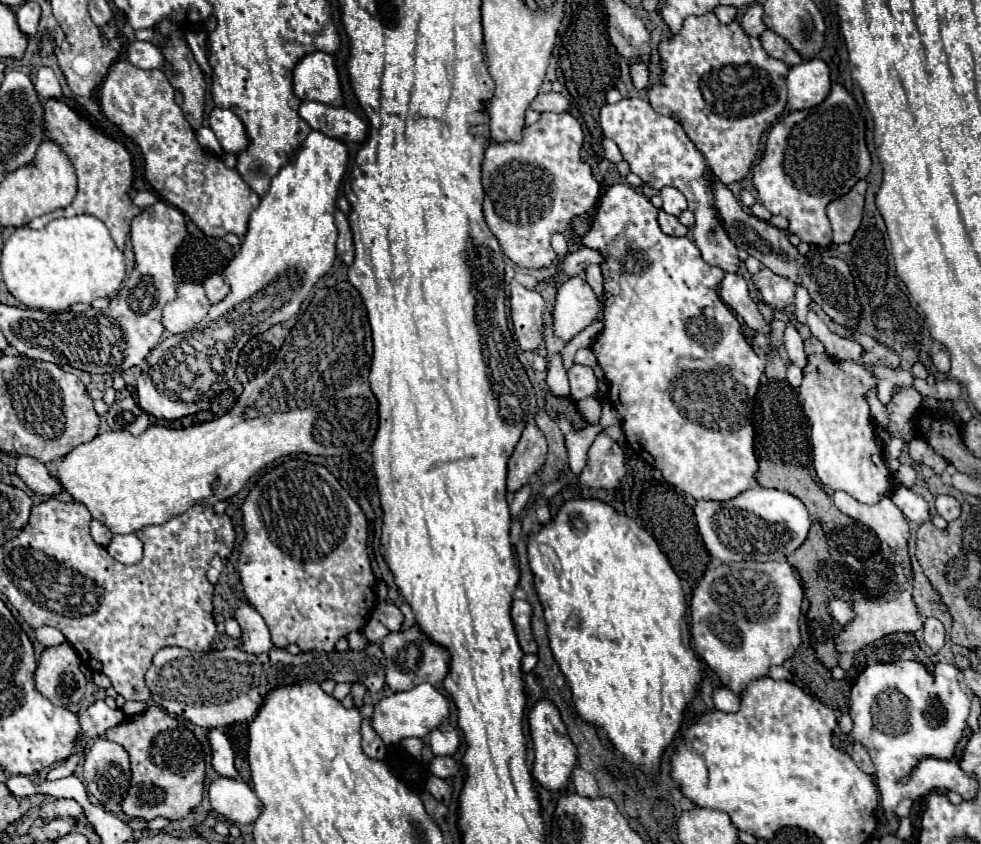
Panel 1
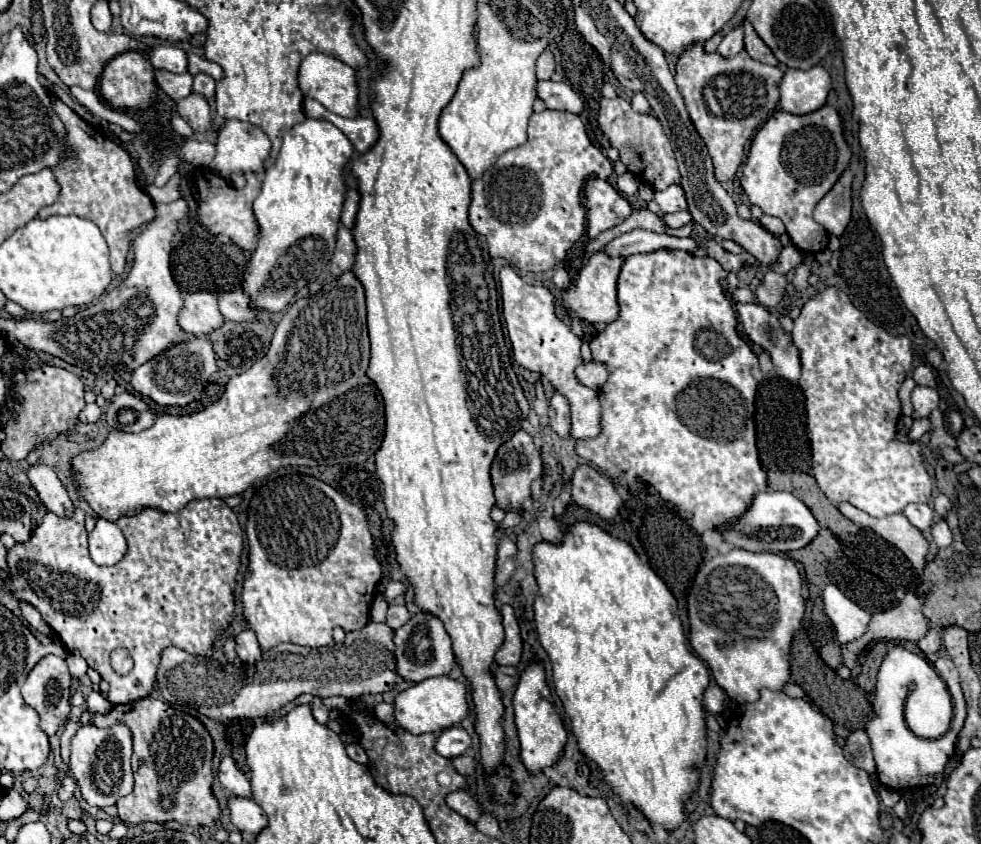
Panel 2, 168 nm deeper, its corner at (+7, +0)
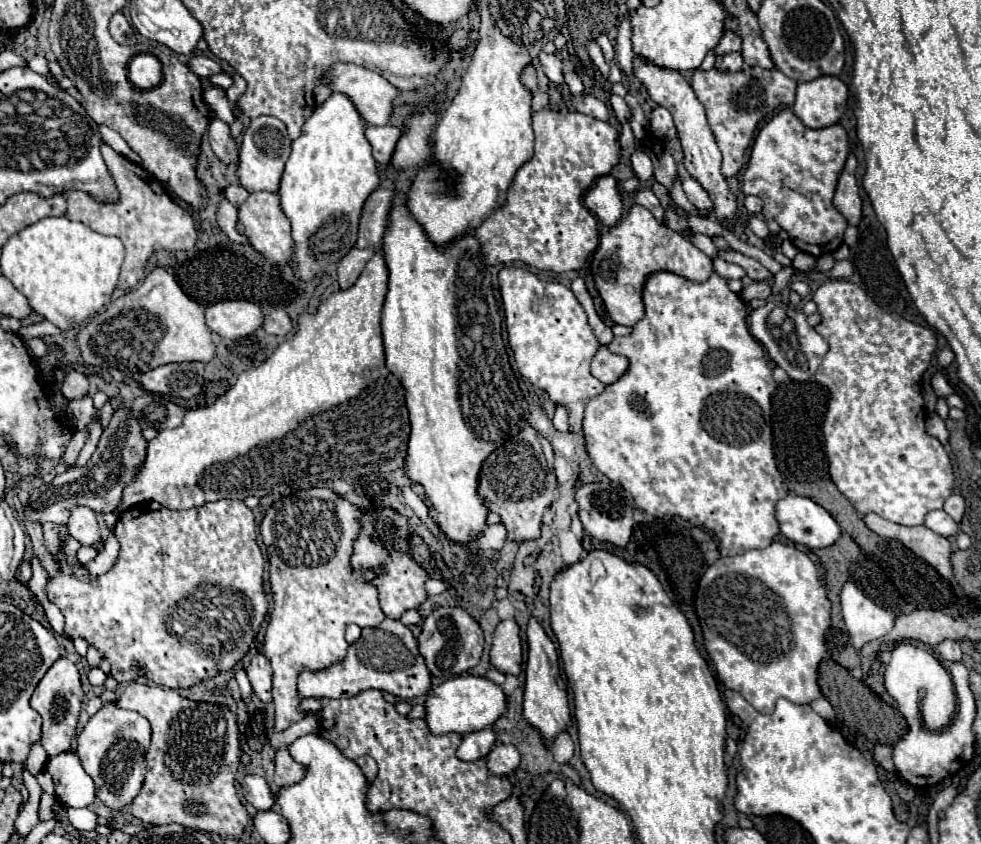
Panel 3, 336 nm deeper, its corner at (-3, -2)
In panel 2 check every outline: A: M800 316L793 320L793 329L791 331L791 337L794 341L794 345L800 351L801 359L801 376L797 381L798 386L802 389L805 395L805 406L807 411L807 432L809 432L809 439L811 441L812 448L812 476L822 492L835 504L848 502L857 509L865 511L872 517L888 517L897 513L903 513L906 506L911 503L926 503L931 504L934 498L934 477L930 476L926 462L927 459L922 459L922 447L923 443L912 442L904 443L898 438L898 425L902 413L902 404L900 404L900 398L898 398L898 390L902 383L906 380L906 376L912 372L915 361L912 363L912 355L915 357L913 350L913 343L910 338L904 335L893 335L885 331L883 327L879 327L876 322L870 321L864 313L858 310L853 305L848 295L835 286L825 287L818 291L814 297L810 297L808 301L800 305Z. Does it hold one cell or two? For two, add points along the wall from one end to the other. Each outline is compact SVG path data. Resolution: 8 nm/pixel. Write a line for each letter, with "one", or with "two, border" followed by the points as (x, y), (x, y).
A: one

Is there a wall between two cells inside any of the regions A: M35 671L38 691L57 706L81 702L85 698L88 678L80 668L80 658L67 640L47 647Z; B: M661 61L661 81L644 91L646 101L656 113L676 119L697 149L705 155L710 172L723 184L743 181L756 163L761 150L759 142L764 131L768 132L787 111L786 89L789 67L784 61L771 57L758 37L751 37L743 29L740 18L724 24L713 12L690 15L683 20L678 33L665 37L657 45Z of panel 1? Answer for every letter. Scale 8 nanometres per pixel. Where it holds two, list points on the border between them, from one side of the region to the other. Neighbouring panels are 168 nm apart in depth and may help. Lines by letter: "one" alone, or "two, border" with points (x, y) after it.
A: one
B: one

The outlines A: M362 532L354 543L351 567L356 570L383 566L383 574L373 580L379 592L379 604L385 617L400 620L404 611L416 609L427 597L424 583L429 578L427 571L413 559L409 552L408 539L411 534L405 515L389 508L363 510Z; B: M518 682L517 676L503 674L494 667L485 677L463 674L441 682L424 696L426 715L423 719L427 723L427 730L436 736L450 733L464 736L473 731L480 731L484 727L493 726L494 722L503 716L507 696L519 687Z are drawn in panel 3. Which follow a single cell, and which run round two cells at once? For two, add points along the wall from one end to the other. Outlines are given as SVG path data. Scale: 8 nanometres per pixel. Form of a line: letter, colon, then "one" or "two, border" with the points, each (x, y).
A: one
B: two, border (485, 677), (494, 681), (507, 695)

